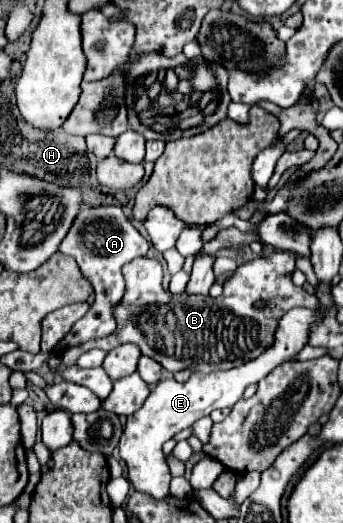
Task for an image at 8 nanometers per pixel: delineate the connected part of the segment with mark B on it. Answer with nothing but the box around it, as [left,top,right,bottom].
[58,251,318,373]

